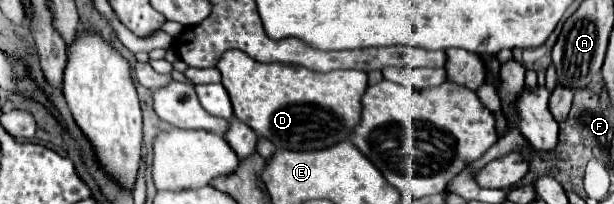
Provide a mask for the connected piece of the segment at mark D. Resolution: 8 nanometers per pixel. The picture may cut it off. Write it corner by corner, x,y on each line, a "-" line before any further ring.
229,50
217,64
221,72
221,84
225,86
233,112
239,120
251,126
259,136
271,140
277,148
285,150
321,150
337,142
349,140
351,130
361,120
361,96
367,90
367,74
359,70
331,70
325,74
307,70
297,64
261,64
241,50

